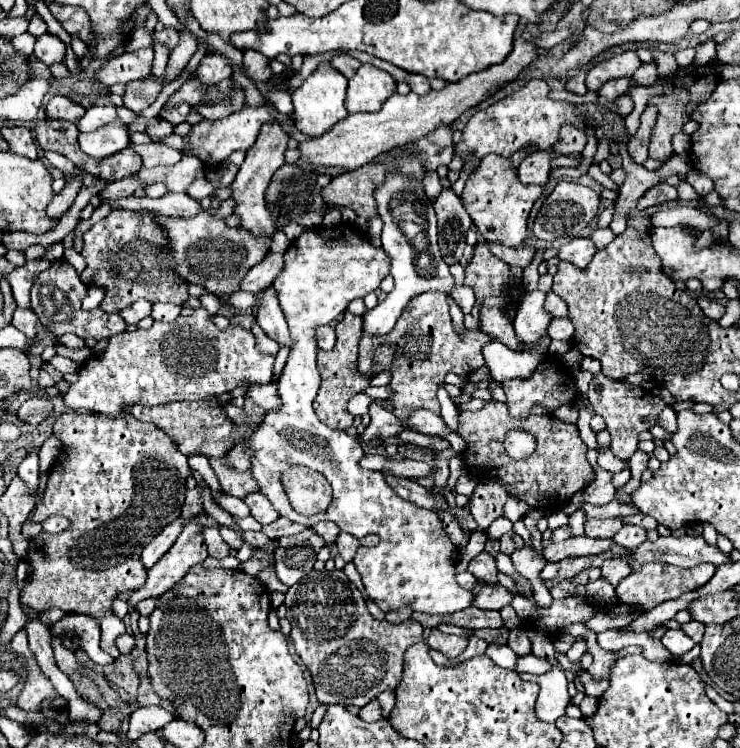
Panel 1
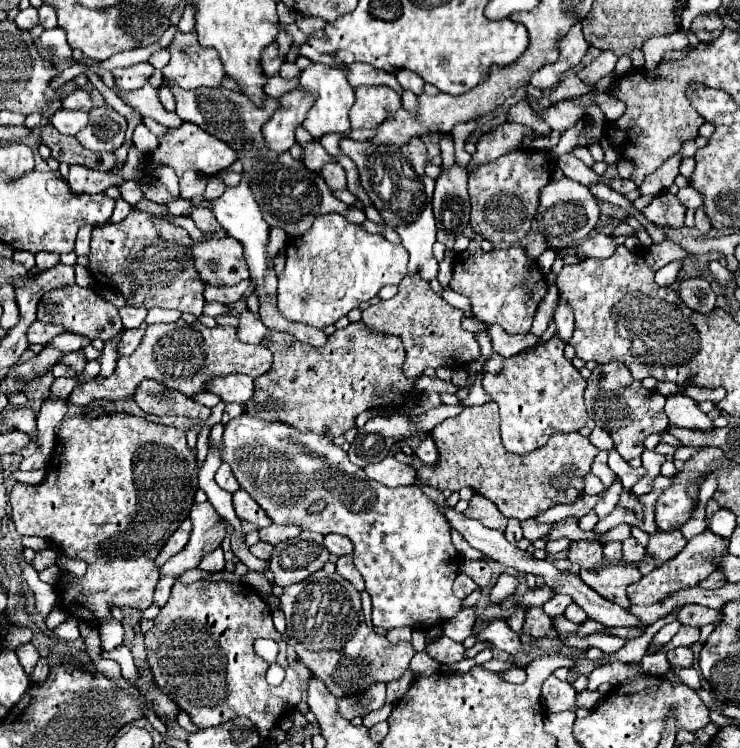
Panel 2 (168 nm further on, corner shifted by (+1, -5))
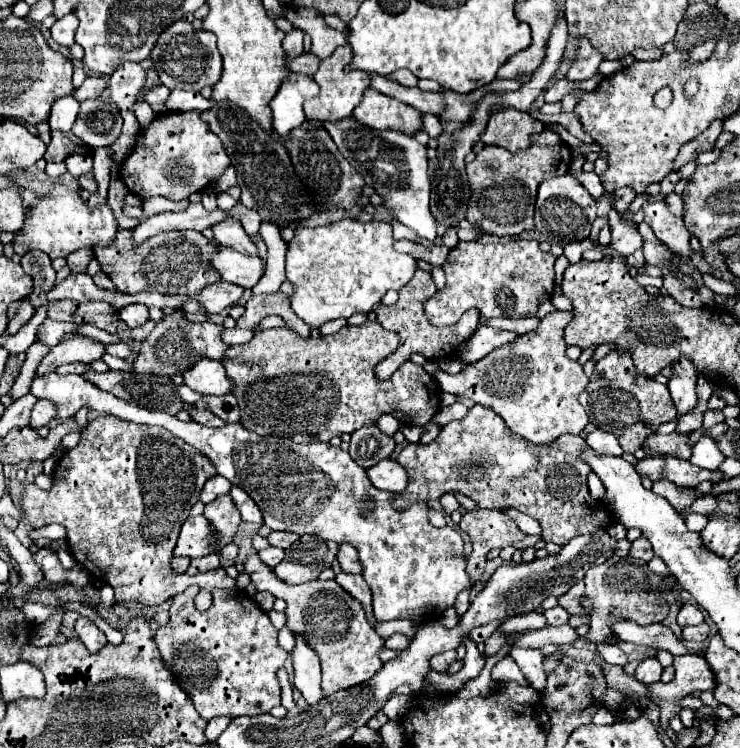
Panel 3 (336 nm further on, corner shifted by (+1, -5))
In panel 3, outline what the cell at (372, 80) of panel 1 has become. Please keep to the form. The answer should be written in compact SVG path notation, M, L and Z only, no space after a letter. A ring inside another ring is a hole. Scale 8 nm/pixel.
M372 88L364 92L364 100L354 108L354 118L374 130L396 130L414 136L422 128L422 112L384 96Z

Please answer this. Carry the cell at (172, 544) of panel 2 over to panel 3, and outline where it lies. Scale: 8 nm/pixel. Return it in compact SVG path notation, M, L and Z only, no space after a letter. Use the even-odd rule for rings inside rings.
M194 516L182 524L174 556L188 556L188 558L208 556L216 552L216 542L218 538L212 524L204 516Z

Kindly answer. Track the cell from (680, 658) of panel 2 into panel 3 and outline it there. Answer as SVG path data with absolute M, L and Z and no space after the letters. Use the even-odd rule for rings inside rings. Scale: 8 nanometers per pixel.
M698 654L676 656L674 668L676 668L676 676L672 682L668 684L660 682L660 684L648 686L652 694L652 702L656 702L662 712L662 718L660 718L662 728L666 728L670 722L670 702L676 702L688 696L692 690L714 690L716 688L714 672L712 668L708 668L708 662L704 660L704 656L698 656Z

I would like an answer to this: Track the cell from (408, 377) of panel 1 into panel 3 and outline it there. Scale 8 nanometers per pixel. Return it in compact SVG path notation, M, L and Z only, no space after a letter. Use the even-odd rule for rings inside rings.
M418 270L414 274L414 278L400 290L400 298L398 298L396 304L392 304L392 306L380 304L376 308L378 322L386 330L394 330L394 332L400 334L400 346L396 348L396 352L392 352L388 358L384 358L382 362L378 362L374 366L374 374L376 374L378 380L388 380L400 364L404 364L406 360L410 360L410 354L414 354L414 352L422 354L424 358L438 358L440 352L444 352L444 358L446 356L448 358L456 356L458 354L458 346L464 340L468 340L468 336L472 336L472 332L478 328L478 324L480 324L480 312L476 308L466 310L462 314L462 318L456 324L452 324L452 326L444 326L444 328L432 326L426 320L426 316L424 316L424 300L428 300L428 296L432 296L434 292L436 292L436 284L432 280L432 276L428 272L424 272L424 270Z

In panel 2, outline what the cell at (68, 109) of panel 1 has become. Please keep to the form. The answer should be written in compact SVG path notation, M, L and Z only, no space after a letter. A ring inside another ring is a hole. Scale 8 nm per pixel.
M84 88L74 90L72 94L68 94L62 100L62 110L84 110L84 112L88 112L90 108L92 108L92 100Z

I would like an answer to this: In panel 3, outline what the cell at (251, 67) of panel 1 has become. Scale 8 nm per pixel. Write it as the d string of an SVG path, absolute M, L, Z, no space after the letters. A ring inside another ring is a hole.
M294 28L292 32L286 34L282 46L284 46L284 50L288 52L288 58L296 58L296 56L300 56L300 54L304 52L302 40L304 40L304 32L298 30L298 28Z

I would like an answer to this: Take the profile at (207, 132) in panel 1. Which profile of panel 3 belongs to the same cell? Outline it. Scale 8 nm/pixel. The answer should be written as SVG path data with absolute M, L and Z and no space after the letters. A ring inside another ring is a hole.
M198 110L188 112L164 112L158 114L148 128L142 128L136 140L136 146L132 154L122 162L120 166L120 178L124 180L126 188L140 196L142 200L148 200L152 196L164 196L168 200L184 200L194 192L202 192L206 186L210 186L216 178L222 176L222 172L230 166L230 158L224 152L222 140L208 128L208 124L198 116Z

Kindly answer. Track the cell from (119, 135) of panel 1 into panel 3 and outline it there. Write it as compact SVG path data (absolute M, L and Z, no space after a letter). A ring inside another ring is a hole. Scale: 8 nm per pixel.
M96 100L80 102L78 118L72 126L72 134L78 136L90 148L110 146L122 132L122 116L116 104Z

